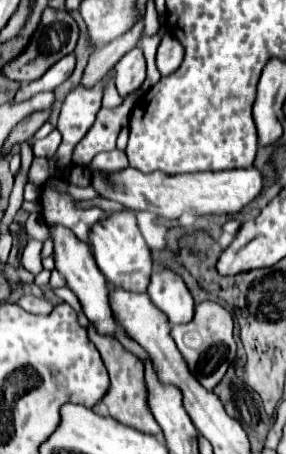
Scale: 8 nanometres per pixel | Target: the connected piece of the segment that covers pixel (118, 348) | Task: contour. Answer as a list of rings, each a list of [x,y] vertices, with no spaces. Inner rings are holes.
[[[88,328],[88,334],[90,334],[90,340],[96,344],[98,352],[102,354],[102,360],[108,368],[108,374],[110,374],[110,388],[104,396],[104,404],[108,408],[108,414],[130,426],[130,428],[136,428],[140,432],[146,432],[146,434],[152,434],[152,436],[160,436],[160,426],[156,426],[156,420],[152,418],[148,406],[146,406],[146,388],[144,388],[144,368],[142,368],[142,360],[138,356],[134,356],[132,352],[124,350],[124,346],[114,340],[114,338],[104,338],[104,336],[98,336],[92,328]]]

